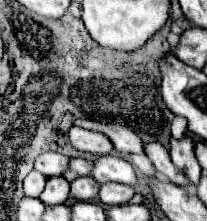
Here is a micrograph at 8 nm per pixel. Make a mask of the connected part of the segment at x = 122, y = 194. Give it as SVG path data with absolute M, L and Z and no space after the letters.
M104 183L100 185L100 203L104 205L124 205L130 203L130 199L136 195L134 187L122 185L122 183Z

